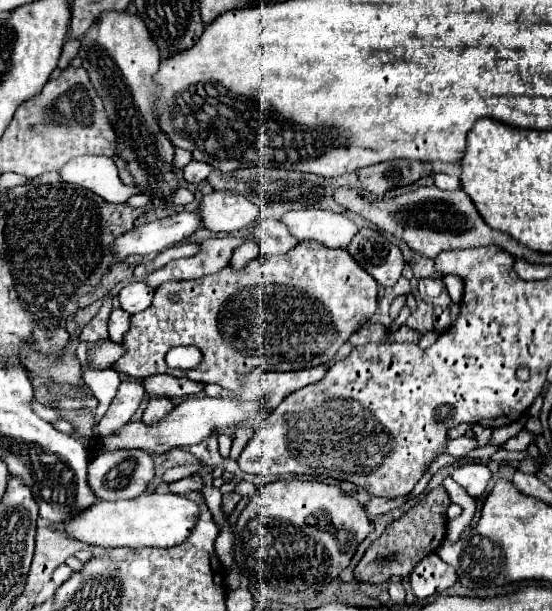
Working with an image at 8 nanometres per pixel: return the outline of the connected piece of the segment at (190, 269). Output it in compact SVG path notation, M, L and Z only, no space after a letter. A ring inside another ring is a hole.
M228 235L228 237L206 239L206 241L200 243L200 251L198 251L196 255L192 255L192 257L182 257L182 259L176 259L176 261L170 261L170 263L164 265L162 269L150 273L150 275L144 279L144 283L150 285L152 289L158 289L158 287L160 287L162 283L166 283L166 281L198 279L198 277L206 277L206 275L212 275L212 273L216 273L216 271L222 271L224 267L228 267L230 257L232 257L232 251L234 251L238 245L242 245L248 237L250 237L250 235L246 235L246 237L232 237L232 235Z

